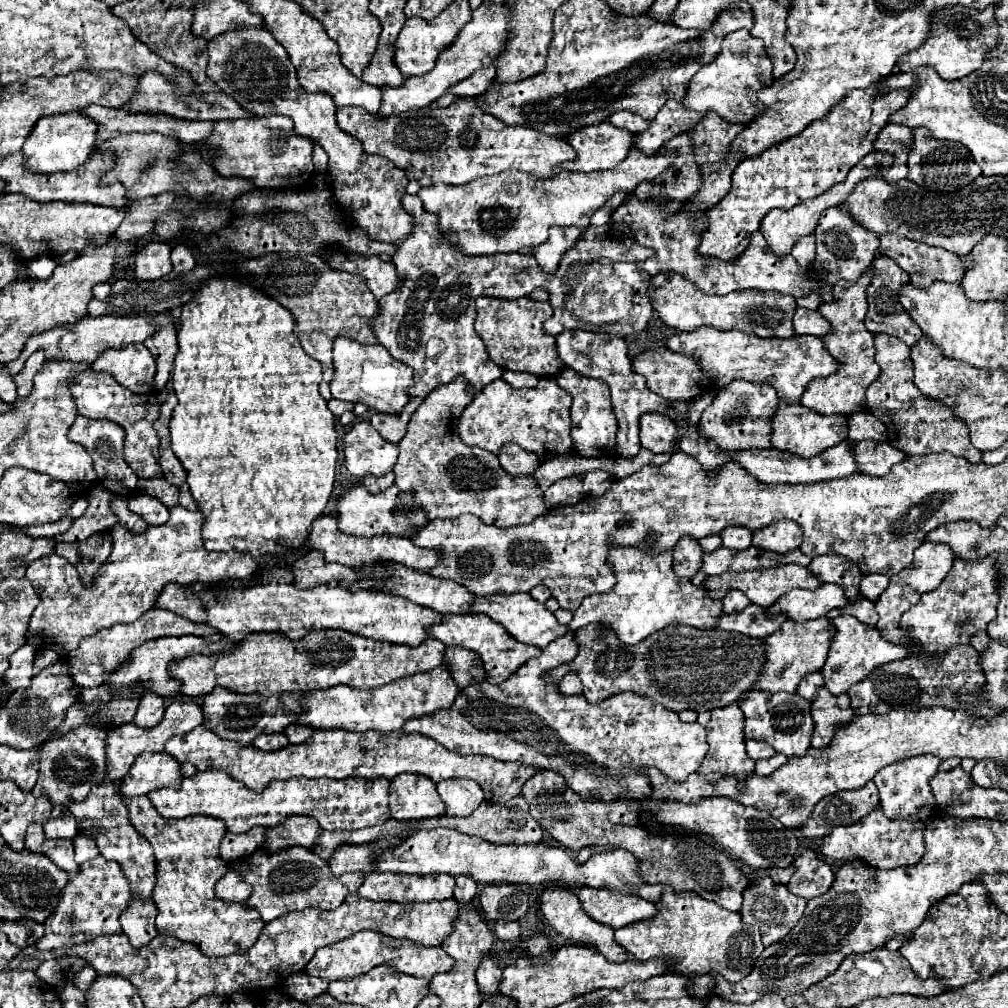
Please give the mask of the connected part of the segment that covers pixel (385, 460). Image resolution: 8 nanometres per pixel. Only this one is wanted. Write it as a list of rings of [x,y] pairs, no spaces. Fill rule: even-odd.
[[[355,422],[353,428],[343,438],[345,466],[353,476],[383,476],[393,470],[397,462],[397,444],[387,442],[381,434],[367,422]]]

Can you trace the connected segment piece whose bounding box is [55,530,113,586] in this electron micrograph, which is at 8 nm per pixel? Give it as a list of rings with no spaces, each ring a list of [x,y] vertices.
[[[103,530],[91,534],[83,542],[75,542],[75,544],[59,542],[55,544],[55,554],[67,558],[77,568],[81,582],[85,586],[93,586],[93,576],[99,572],[103,560],[107,560],[107,556],[111,554],[111,548],[113,548],[111,532]]]

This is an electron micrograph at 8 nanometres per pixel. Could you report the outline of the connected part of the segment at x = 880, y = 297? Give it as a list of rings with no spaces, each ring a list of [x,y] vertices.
[[[881,254],[873,260],[873,268],[875,268],[875,276],[873,276],[873,280],[871,280],[871,286],[867,288],[869,312],[867,312],[867,316],[865,316],[865,328],[867,328],[869,332],[873,332],[873,334],[885,332],[885,334],[897,336],[897,338],[901,338],[909,348],[913,348],[913,346],[921,340],[923,332],[921,332],[921,328],[913,322],[913,318],[905,312],[903,304],[899,302],[899,290],[909,284],[909,274],[905,274],[905,270],[901,270],[891,258],[881,256]]]

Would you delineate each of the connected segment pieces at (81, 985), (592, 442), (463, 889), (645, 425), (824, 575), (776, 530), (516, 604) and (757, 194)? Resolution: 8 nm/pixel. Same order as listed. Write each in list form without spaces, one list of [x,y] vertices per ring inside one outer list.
[[[85,966],[85,968],[77,974],[77,978],[73,980],[73,984],[75,984],[79,990],[87,990],[87,988],[95,982],[95,978],[97,978],[97,970],[93,970],[91,966]]]
[[[565,368],[557,378],[557,384],[567,390],[573,396],[571,404],[571,440],[579,456],[595,458],[601,454],[609,454],[615,446],[615,434],[617,434],[617,420],[611,410],[611,398],[609,388],[603,380],[593,380],[587,376],[581,376],[573,372],[571,368]]]
[[[457,876],[457,886],[455,886],[455,900],[461,902],[461,904],[467,904],[475,898],[477,894],[477,884],[471,880],[471,878],[465,878],[465,876]]]
[[[647,414],[641,418],[641,446],[655,454],[671,452],[677,444],[677,426],[671,418],[661,414]]]
[[[827,554],[821,558],[813,558],[807,568],[815,576],[819,576],[821,582],[845,586],[847,598],[859,596],[859,582],[861,582],[863,574],[855,562],[849,562],[847,558],[841,558],[839,554]]]
[[[773,522],[753,532],[753,546],[769,552],[789,552],[801,546],[801,528],[795,522]]]
[[[529,592],[525,594],[493,594],[493,596],[483,596],[479,598],[479,602],[475,602],[473,612],[485,612],[489,618],[493,618],[495,622],[503,624],[503,628],[517,640],[525,642],[525,644],[533,644],[539,648],[545,648],[553,638],[565,636],[565,634],[575,634],[569,626],[563,626],[555,620],[555,614],[549,612],[545,608],[545,604],[537,602]]]
[[[885,80],[873,82],[861,92],[853,90],[845,94],[825,120],[817,120],[801,134],[783,140],[757,156],[741,160],[731,176],[729,194],[707,212],[709,226],[703,234],[699,252],[733,260],[749,246],[751,234],[759,230],[759,222],[771,208],[793,208],[807,198],[823,194],[833,184],[843,182],[849,170],[875,150],[873,142],[877,140],[877,134],[889,122],[891,114],[909,102],[911,92],[913,88],[887,90]]]

